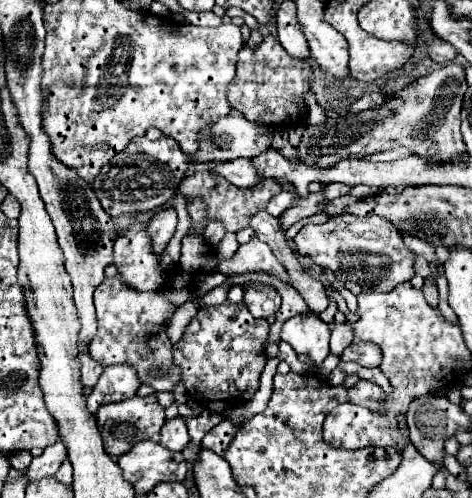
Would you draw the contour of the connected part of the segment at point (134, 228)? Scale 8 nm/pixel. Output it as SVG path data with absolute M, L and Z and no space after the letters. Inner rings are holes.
M133 220L123 236L115 240L115 260L121 278L137 290L155 290L165 284L165 270L153 252L147 224Z

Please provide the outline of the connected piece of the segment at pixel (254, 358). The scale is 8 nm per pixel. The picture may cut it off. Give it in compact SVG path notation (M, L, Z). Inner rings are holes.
M227 300L219 306L201 308L183 332L183 338L173 346L173 360L181 368L181 382L187 394L217 414L251 400L267 362L263 348L267 334L267 320L253 318L243 302L235 304Z

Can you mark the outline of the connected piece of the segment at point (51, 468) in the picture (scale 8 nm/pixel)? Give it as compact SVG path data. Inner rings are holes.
M57 438L55 444L47 446L43 450L43 454L39 458L33 458L33 462L29 464L27 468L27 474L29 474L29 480L37 480L37 478L45 478L45 476L53 476L61 462L67 458L67 448L63 444L61 438Z

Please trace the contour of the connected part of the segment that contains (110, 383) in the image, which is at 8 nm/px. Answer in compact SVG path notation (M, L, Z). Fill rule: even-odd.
M111 366L105 368L93 392L87 396L87 410L95 416L101 404L121 402L125 398L133 398L139 388L137 372L131 366Z

